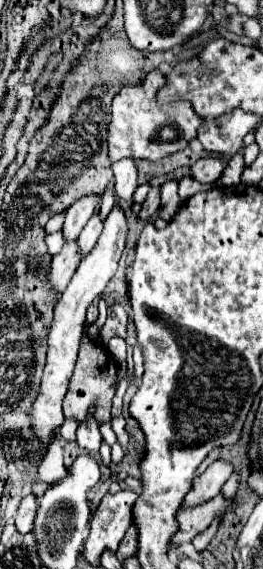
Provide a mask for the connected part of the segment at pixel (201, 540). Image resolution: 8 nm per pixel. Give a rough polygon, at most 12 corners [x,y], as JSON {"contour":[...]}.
{"contour":[[218,519],[192,539],[198,551],[204,551],[218,531]]}

